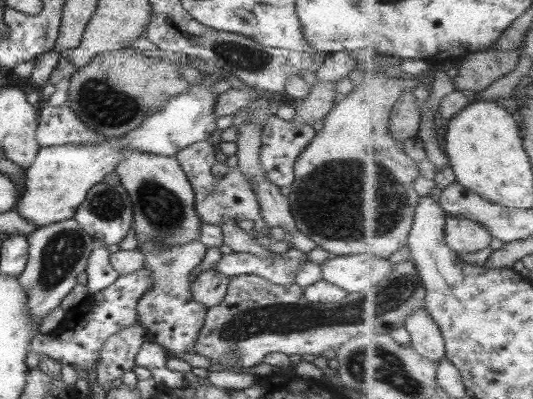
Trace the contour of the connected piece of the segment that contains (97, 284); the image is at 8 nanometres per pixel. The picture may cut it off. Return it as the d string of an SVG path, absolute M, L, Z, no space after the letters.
M95 246L90 252L86 269L87 282L85 284L87 292L93 294L107 288L118 277L109 262L109 250L101 246Z

